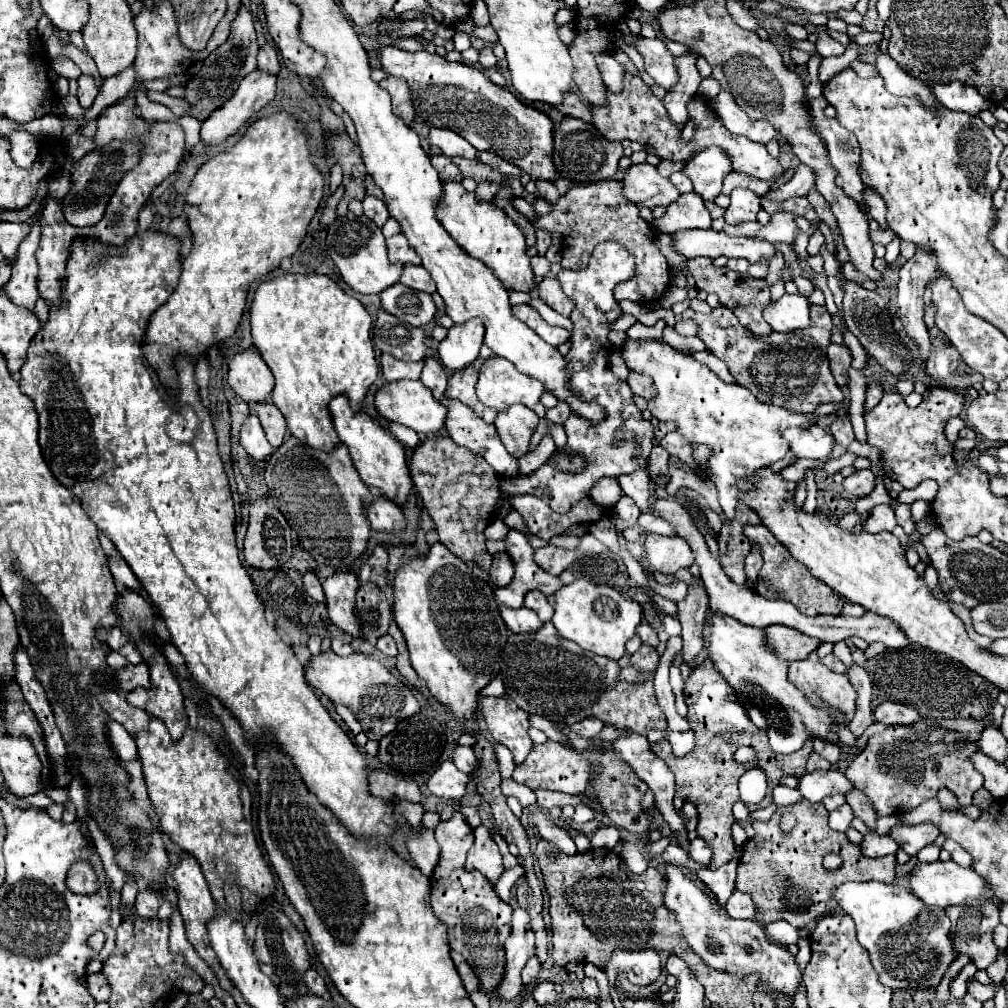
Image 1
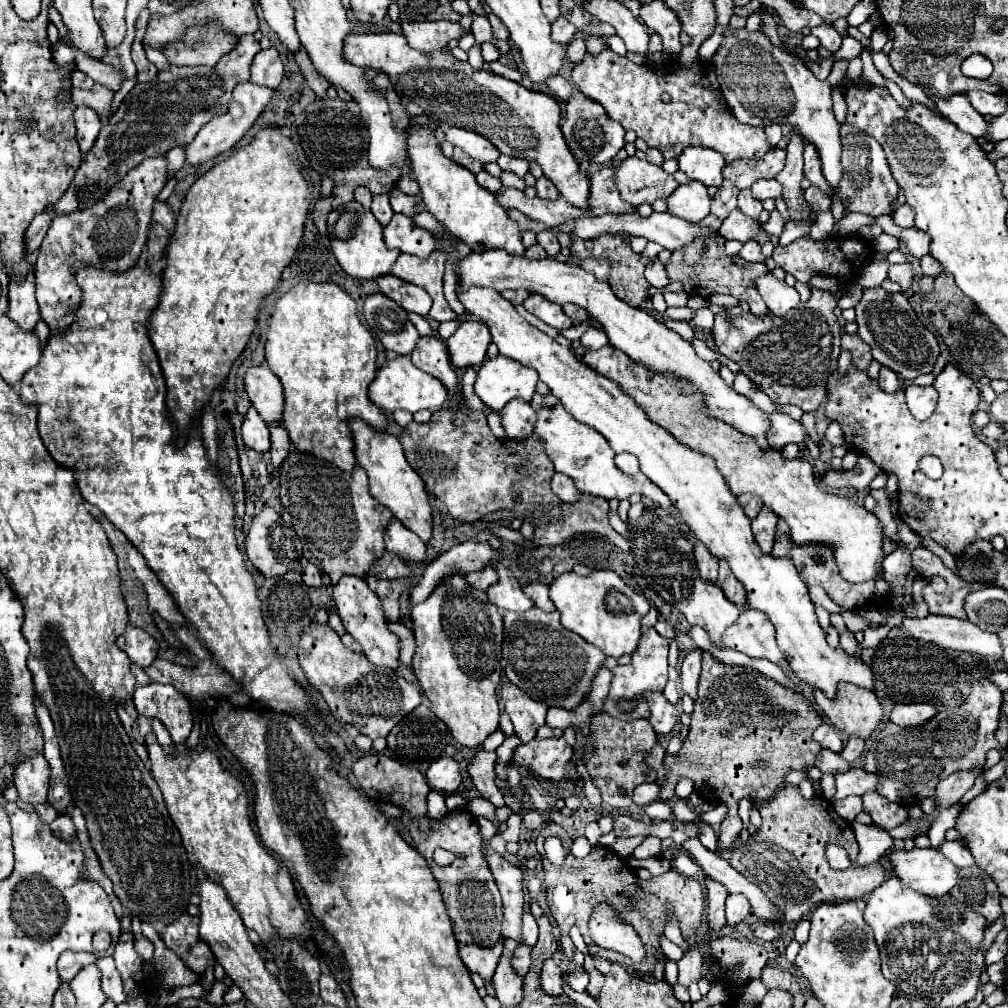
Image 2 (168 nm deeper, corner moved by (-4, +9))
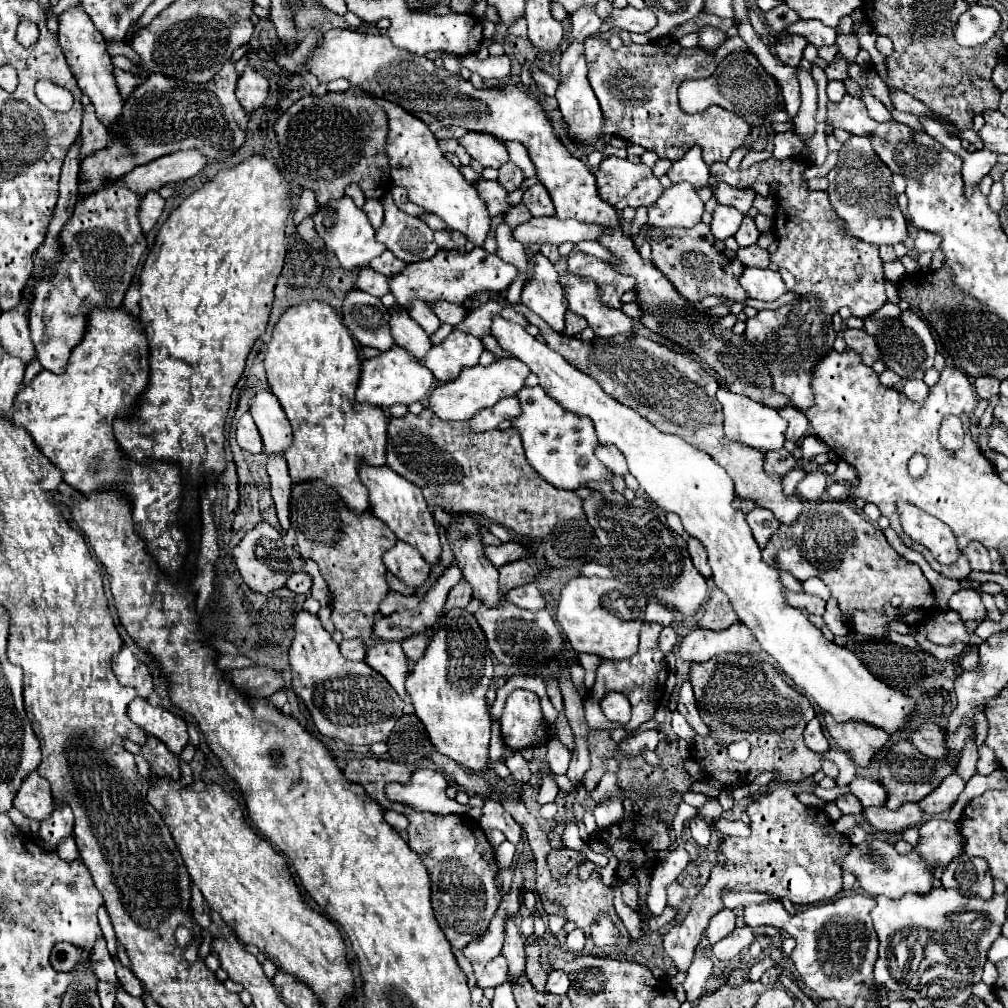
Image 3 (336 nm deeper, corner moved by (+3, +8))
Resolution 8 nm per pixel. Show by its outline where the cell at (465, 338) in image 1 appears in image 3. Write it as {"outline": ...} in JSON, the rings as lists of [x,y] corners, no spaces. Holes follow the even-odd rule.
{"outline":[[[452,330],[442,344],[430,348],[424,366],[440,382],[450,382],[460,376],[462,368],[476,366],[482,350],[484,346],[480,338],[466,334],[462,330]]]}

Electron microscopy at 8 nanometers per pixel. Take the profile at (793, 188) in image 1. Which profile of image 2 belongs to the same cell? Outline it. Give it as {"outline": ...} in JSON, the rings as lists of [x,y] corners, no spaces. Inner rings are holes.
{"outline":[[[761,179],[761,181],[753,183],[749,189],[751,189],[753,197],[757,197],[759,201],[781,197],[781,185],[775,179]]]}

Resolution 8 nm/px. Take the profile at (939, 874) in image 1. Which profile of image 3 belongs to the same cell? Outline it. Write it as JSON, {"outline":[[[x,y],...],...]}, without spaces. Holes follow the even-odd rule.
{"outline":[[[868,840],[864,844],[852,846],[850,854],[842,858],[842,868],[854,872],[860,886],[874,896],[884,894],[888,898],[900,898],[906,892],[926,894],[938,886],[938,878],[934,878],[934,870],[926,864],[926,860],[916,850],[908,854],[898,854],[892,844],[880,840]]]}

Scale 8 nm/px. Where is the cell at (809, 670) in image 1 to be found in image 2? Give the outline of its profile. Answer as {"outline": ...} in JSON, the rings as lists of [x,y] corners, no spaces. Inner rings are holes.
{"outline":[[[841,685],[837,699],[827,699],[821,691],[815,691],[815,703],[827,715],[831,725],[847,735],[869,739],[883,719],[883,707],[877,697],[853,685]]]}

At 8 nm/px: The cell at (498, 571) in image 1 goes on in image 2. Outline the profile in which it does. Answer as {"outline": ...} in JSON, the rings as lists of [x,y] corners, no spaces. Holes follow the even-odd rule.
{"outline":[[[489,567],[489,569],[485,569],[485,571],[469,573],[465,579],[467,579],[467,583],[469,583],[471,587],[477,587],[477,589],[485,591],[485,589],[491,587],[493,583],[497,583],[497,573],[495,573],[493,567]]]}

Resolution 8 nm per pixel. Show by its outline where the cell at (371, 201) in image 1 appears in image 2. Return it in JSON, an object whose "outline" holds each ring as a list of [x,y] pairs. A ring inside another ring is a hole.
{"outline":[[[375,195],[373,197],[373,205],[371,205],[371,213],[385,227],[391,221],[391,217],[393,217],[393,209],[389,205],[389,197],[387,195]]]}

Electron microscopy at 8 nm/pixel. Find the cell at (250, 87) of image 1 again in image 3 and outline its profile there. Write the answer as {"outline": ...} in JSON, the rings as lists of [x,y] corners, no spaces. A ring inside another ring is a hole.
{"outline":[[[198,150],[174,152],[170,156],[154,160],[154,164],[142,164],[142,168],[134,168],[134,172],[128,172],[122,182],[126,182],[130,190],[144,196],[148,190],[158,190],[168,182],[188,180],[196,176],[206,164],[208,158]]]}

